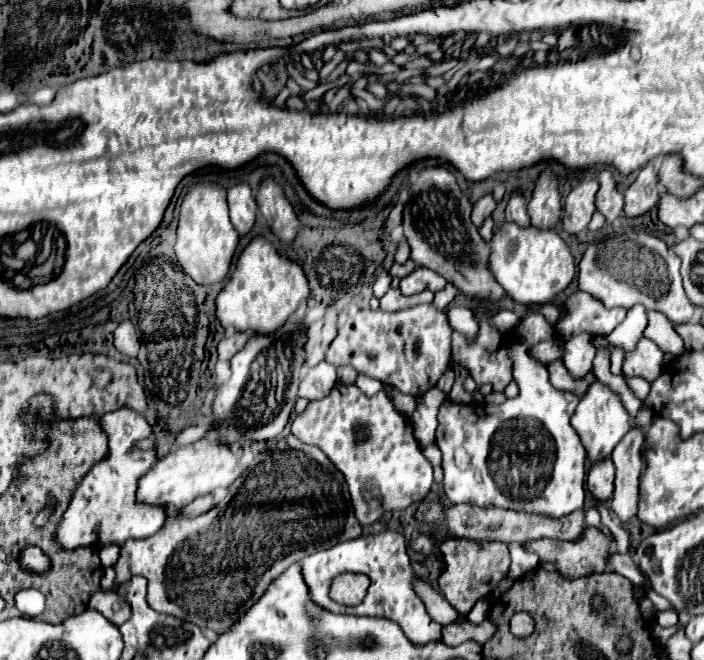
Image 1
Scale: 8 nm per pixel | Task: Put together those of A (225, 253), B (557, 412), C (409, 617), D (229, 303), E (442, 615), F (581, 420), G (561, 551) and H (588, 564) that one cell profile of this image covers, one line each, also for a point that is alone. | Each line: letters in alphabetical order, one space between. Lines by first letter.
A
B
C
D
E
F
G H

